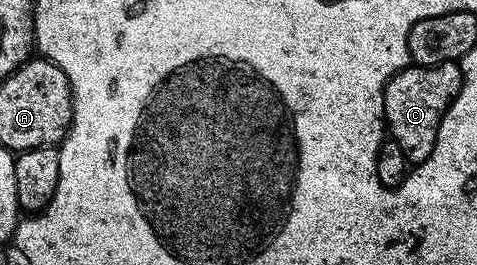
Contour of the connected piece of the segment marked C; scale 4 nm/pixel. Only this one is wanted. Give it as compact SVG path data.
M440 63L434 67L418 67L410 65L404 67L398 75L393 76L385 86L385 126L388 134L391 136L392 142L399 145L399 149L403 149L403 153L411 161L420 161L431 157L431 153L437 144L437 134L439 133L439 125L443 121L443 117L449 111L451 104L461 94L461 64Z

